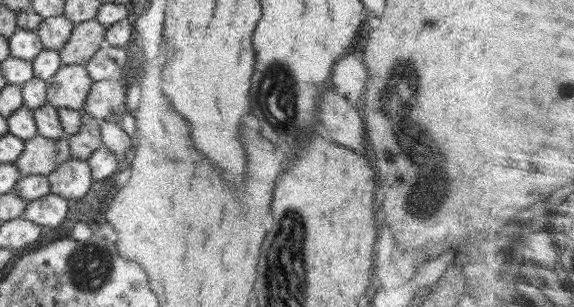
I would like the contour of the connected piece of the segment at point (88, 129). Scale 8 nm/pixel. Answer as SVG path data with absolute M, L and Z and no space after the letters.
M82 111L80 130L76 135L66 135L71 158L88 160L94 151L103 147L101 128L96 118Z

